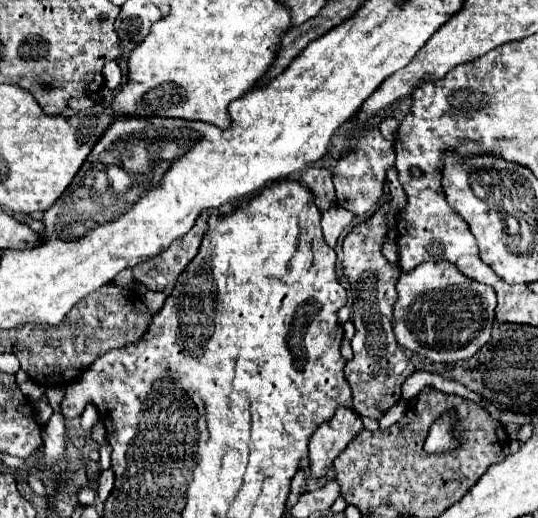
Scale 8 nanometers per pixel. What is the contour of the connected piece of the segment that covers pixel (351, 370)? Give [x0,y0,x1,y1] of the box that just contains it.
[343,205,415,419]

